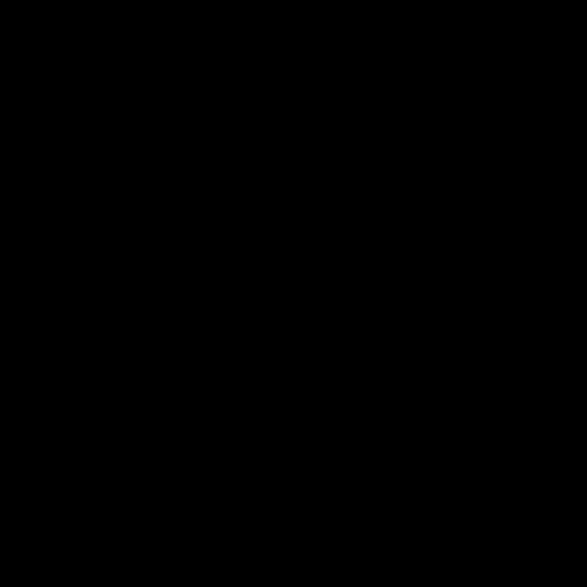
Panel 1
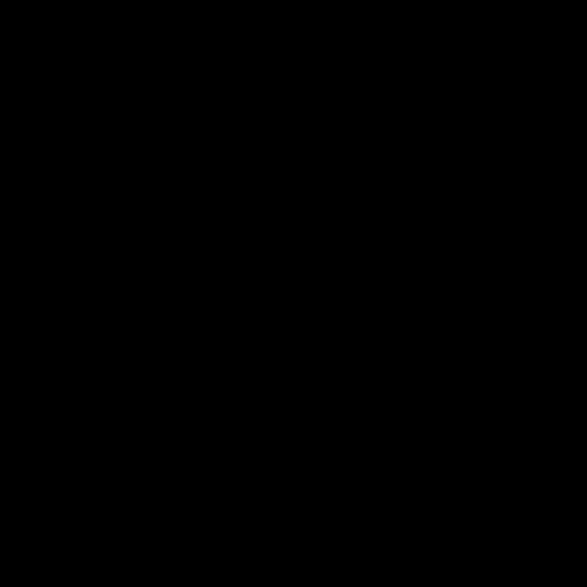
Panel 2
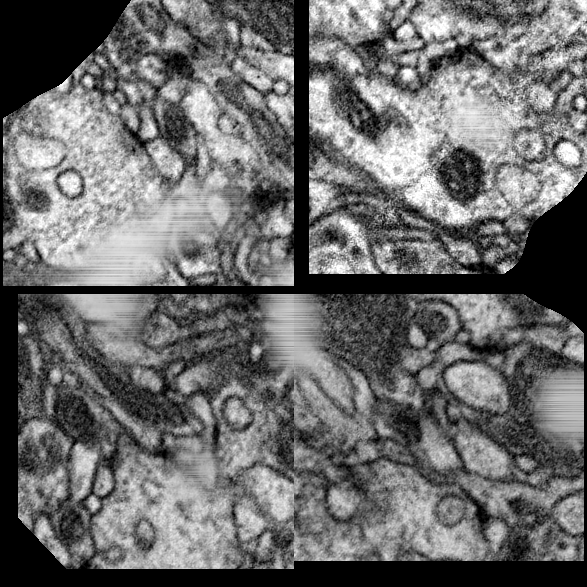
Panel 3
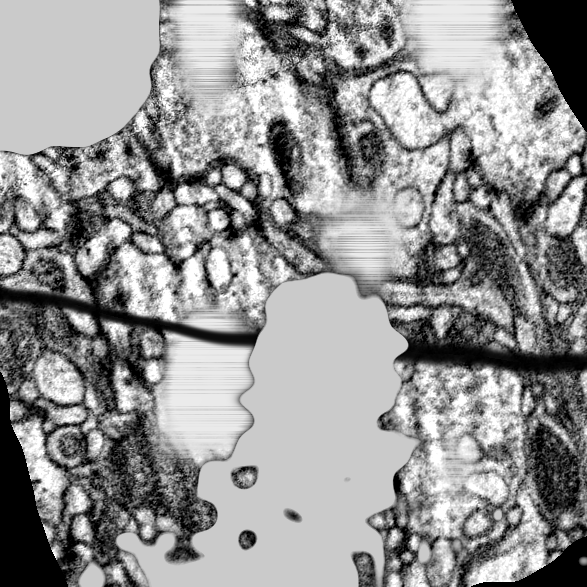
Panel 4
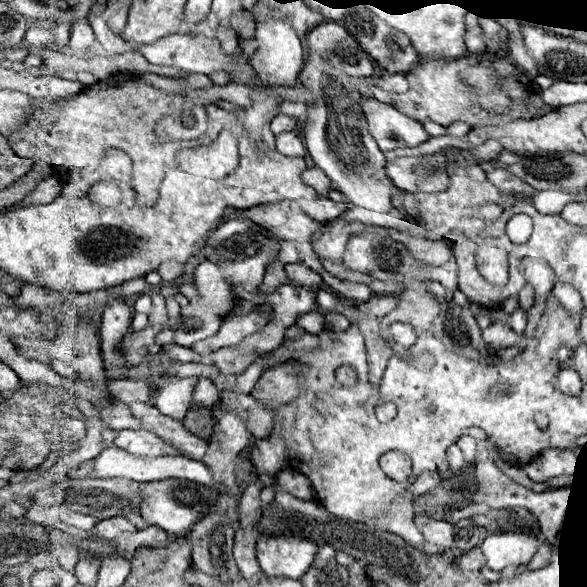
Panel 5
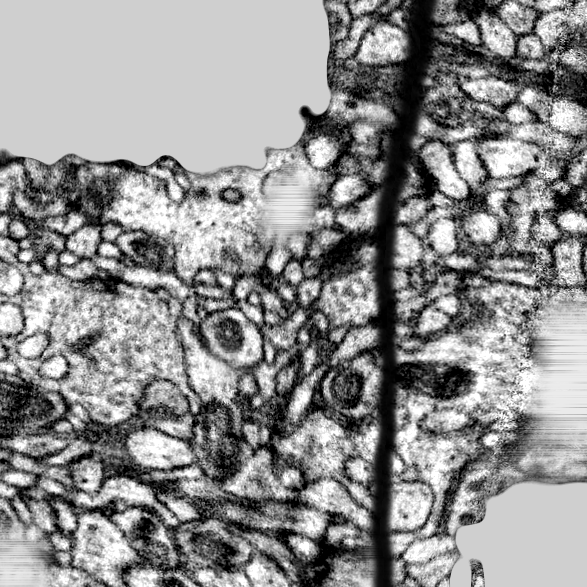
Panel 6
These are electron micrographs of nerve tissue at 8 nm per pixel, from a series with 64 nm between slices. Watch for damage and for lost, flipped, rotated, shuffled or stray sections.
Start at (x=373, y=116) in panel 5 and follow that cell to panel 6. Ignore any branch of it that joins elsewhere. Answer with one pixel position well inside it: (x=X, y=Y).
(x=151, y=449)

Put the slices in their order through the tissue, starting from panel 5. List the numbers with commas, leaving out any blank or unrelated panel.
5, 6, 4, 3

